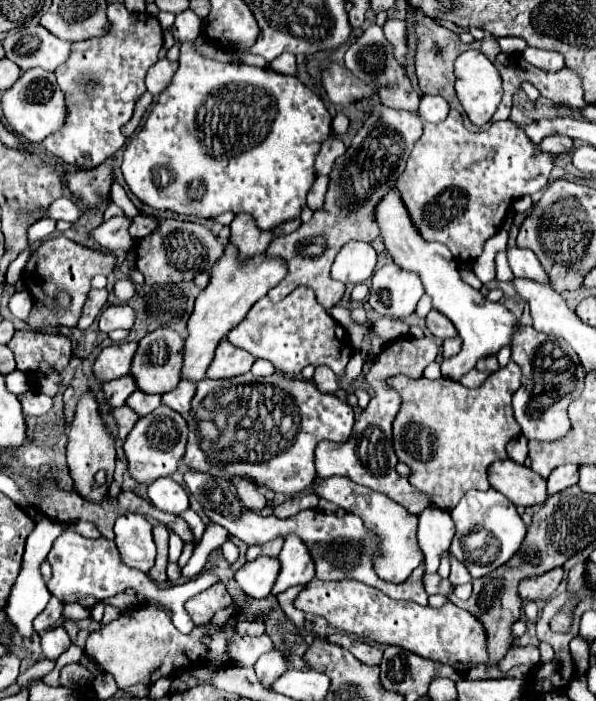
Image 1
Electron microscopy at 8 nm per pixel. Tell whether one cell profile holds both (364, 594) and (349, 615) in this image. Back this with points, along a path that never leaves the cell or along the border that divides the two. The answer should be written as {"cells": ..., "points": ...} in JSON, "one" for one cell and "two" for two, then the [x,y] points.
{"cells":"one","points":[[349,607]]}

